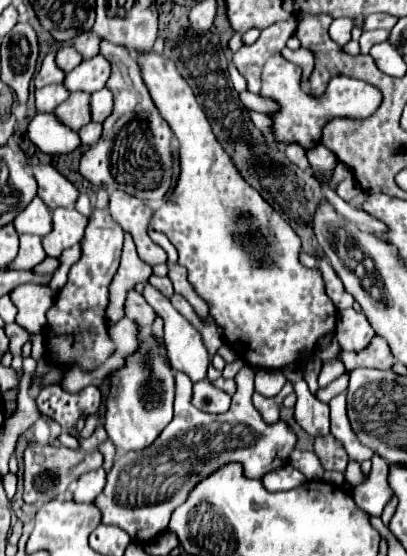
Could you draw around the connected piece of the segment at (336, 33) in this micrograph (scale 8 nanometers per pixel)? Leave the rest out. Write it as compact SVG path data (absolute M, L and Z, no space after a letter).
M349 18L334 19L330 24L330 36L336 44L346 44L350 40L350 30L353 29L353 22Z

